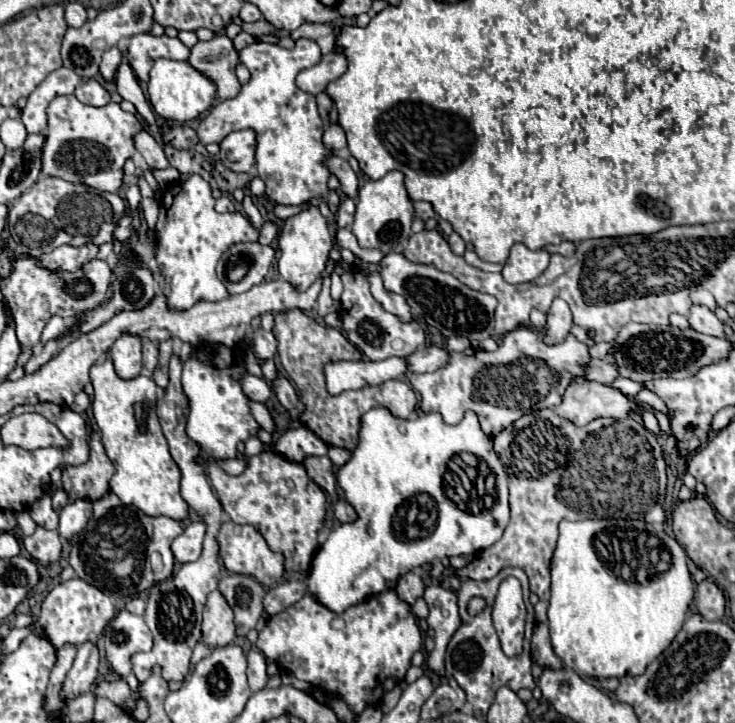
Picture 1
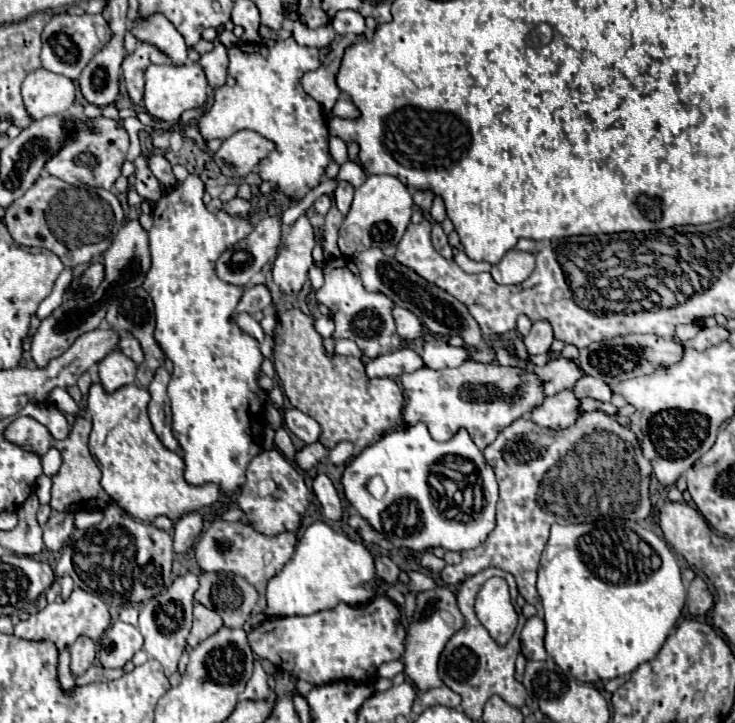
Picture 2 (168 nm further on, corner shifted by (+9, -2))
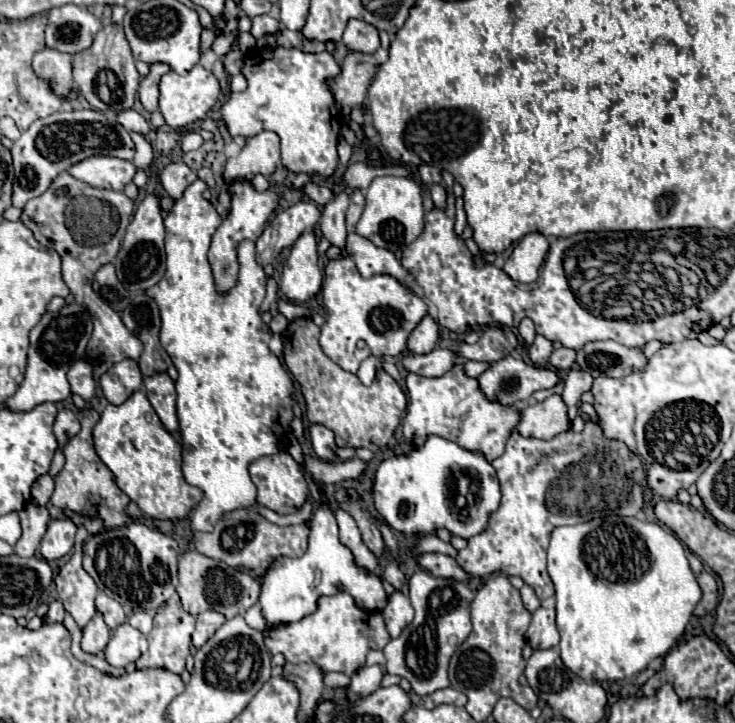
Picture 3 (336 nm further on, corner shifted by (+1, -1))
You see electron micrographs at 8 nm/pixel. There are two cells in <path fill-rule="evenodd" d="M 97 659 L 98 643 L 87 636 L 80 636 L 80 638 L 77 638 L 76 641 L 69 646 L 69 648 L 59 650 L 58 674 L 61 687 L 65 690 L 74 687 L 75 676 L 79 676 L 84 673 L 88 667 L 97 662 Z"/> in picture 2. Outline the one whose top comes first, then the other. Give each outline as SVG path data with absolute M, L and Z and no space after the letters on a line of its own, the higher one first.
M80 636L69 646L69 651L71 653L70 670L73 676L81 675L97 662L98 643L90 637Z
M69 648L59 650L59 665L58 674L59 682L63 689L67 690L75 685L75 676L72 675L70 670L71 653Z

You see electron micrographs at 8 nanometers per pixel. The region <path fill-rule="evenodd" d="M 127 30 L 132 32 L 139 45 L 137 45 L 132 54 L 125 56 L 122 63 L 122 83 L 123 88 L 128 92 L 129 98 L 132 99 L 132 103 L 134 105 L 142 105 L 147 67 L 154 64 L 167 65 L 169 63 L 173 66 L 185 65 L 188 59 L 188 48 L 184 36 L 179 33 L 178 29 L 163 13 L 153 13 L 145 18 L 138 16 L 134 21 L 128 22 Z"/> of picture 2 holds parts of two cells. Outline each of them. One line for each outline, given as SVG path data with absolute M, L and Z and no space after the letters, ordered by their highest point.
M153 13L149 17L136 17L128 22L127 30L132 32L138 42L149 43L169 57L173 66L185 65L188 59L188 48L184 36L174 24L163 15Z
M139 42L136 50L125 56L122 63L122 83L134 105L143 104L147 67L154 64L167 65L169 63L169 57L164 55L162 51L156 50L156 47L149 45L149 43Z

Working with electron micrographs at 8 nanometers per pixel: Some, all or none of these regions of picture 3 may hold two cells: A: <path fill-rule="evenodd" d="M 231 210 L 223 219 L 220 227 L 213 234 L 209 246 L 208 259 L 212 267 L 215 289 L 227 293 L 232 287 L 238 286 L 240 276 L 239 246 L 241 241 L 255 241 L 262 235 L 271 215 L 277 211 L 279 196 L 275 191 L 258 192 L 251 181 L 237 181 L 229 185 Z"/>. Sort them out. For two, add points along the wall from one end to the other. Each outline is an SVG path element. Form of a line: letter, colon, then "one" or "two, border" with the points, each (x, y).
A: one

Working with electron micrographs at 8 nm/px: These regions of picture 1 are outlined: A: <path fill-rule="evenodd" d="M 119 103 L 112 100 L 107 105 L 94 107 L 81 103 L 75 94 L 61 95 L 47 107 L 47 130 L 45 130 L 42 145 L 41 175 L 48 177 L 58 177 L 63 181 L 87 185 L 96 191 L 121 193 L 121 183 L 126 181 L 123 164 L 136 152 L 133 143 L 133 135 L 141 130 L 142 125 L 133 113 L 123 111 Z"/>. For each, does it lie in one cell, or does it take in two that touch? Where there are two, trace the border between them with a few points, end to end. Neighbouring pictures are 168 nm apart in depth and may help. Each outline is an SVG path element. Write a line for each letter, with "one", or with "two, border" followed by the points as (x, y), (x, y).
A: one

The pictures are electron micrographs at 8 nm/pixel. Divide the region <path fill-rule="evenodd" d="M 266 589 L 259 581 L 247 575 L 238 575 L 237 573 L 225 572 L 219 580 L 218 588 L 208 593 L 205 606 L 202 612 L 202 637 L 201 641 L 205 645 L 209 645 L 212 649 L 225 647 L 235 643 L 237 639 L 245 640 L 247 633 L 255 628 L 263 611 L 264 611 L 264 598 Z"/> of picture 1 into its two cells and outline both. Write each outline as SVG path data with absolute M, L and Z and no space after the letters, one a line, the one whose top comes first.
M225 572L218 589L233 610L237 639L245 640L264 611L265 587L253 577Z
M219 589L208 593L202 612L202 637L212 649L225 647L237 641L234 613Z

